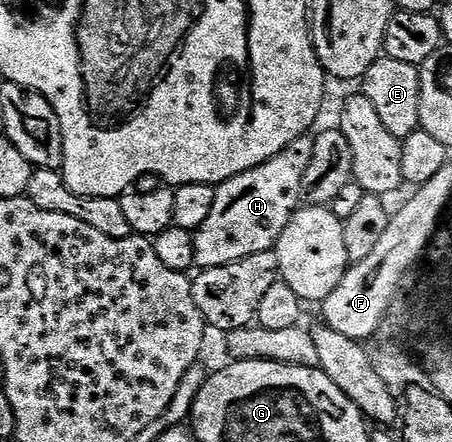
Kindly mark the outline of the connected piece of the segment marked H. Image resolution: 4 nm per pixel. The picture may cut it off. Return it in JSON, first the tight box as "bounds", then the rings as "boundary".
{"bounds":[195,136,315,269],"boundary":[[[315,136],[297,138],[281,154],[269,158],[253,170],[245,170],[218,185],[213,198],[213,211],[205,218],[205,226],[195,233],[195,263],[200,269],[225,266],[253,254],[272,251],[281,238],[281,230],[299,211],[303,198],[303,179],[309,162],[313,162]]]}

